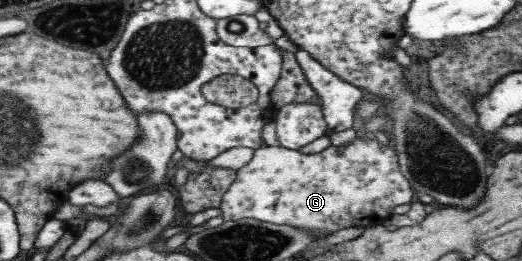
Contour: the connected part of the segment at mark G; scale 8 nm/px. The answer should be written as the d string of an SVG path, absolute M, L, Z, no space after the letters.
M366 135L341 146L328 144L328 148L319 153L299 153L298 150L264 144L254 152L247 165L236 171L236 179L222 197L220 209L225 221L251 218L309 229L317 231L317 234L319 231L331 234L350 226L368 227L384 223L394 214L396 206L409 204L415 199L416 193L399 168L396 151L390 145L383 146L374 137Z

